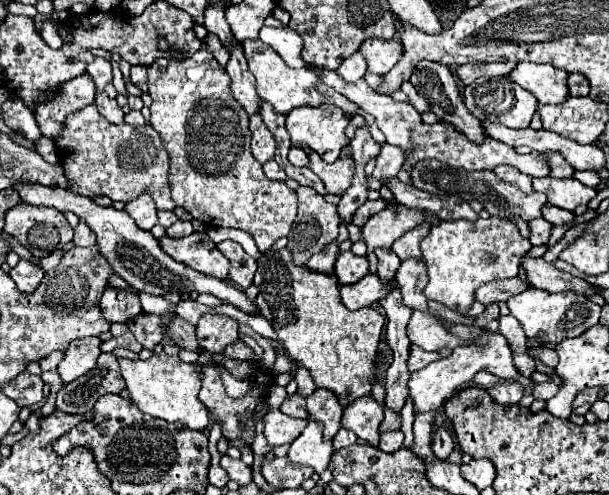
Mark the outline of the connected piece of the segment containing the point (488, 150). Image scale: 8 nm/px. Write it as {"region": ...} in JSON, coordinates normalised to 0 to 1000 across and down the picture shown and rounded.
{"region":[[[529,141],[525,158],[529,158],[532,170],[545,174],[552,186],[571,194],[571,202],[588,210],[598,226],[611,230],[617,251],[621,251],[621,259],[631,267],[637,291],[654,295],[654,299],[670,307],[670,315],[667,315],[667,323],[660,331],[663,347],[677,347],[680,331],[690,327],[690,323],[716,319],[716,323],[726,323],[729,331],[739,331],[742,339],[762,339],[762,343],[811,343],[821,331],[834,331],[834,335],[844,335],[857,352],[867,352],[867,356],[900,356],[900,331],[887,315],[887,307],[851,311],[844,299],[837,299],[828,287],[811,283],[805,275],[798,275],[791,291],[778,291],[755,263],[749,263],[736,246],[716,246],[716,251],[693,246],[690,230],[683,226],[683,218],[677,210],[650,206],[650,202],[644,202],[644,194],[624,190],[621,182],[608,178],[598,162],[588,162],[585,170],[568,170],[558,154],[552,154],[552,145],[542,145],[542,141]]]}

